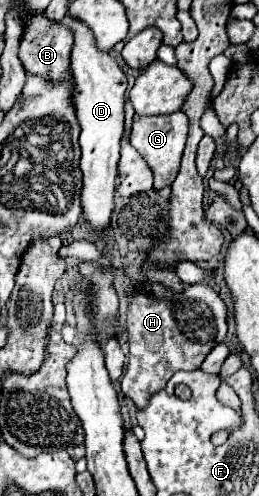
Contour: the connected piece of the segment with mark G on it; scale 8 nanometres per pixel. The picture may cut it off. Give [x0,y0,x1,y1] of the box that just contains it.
[130,112,188,190]

